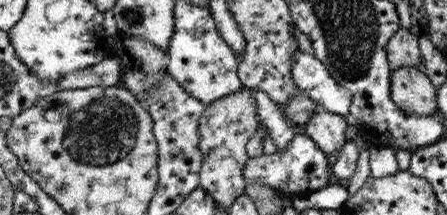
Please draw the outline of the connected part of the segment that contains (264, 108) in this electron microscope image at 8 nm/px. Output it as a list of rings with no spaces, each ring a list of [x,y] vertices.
[[[251,87],[251,89],[255,91],[258,119],[264,123],[268,134],[275,142],[277,152],[285,151],[297,131],[284,120],[281,105],[275,103],[264,91],[256,87]]]

